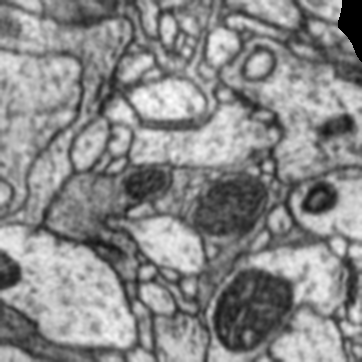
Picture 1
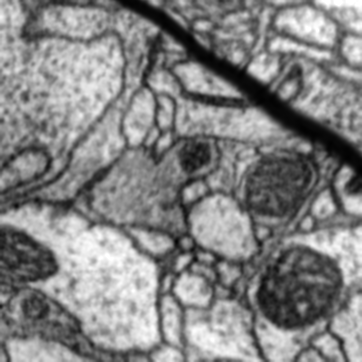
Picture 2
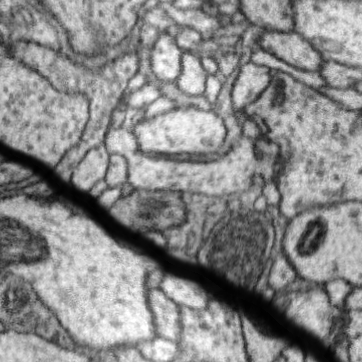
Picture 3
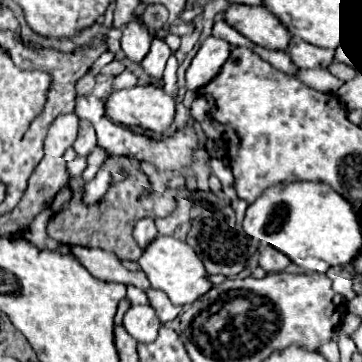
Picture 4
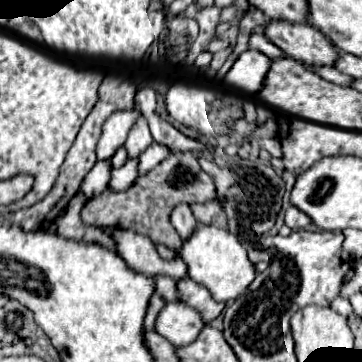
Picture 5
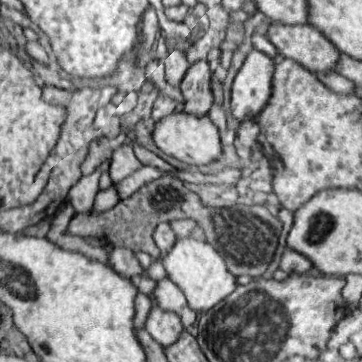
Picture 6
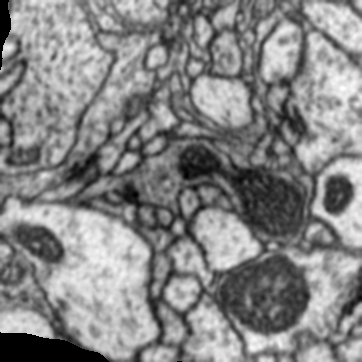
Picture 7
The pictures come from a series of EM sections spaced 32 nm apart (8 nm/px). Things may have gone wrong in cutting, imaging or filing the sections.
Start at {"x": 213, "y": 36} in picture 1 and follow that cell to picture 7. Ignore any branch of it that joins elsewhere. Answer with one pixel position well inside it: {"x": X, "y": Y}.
{"x": 280, "y": 54}

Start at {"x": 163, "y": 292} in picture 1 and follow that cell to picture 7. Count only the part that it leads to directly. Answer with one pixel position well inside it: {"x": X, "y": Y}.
{"x": 182, "y": 292}

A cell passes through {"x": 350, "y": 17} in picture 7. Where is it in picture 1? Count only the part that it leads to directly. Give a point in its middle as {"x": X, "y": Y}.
{"x": 259, "y": 0}

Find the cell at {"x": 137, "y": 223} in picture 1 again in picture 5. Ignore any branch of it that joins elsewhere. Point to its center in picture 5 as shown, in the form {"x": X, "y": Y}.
{"x": 214, "y": 257}

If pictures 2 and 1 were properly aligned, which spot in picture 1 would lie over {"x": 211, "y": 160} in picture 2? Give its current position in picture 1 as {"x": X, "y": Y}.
{"x": 164, "y": 187}

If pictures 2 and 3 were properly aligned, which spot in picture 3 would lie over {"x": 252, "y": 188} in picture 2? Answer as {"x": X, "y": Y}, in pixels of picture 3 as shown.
{"x": 215, "y": 254}

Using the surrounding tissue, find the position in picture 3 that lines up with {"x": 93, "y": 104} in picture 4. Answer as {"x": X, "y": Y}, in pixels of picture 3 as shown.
{"x": 124, "y": 139}

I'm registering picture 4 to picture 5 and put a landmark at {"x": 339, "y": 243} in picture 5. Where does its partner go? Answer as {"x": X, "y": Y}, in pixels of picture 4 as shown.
{"x": 327, "y": 287}

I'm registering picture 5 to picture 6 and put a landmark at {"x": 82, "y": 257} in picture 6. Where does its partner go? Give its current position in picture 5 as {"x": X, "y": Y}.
{"x": 96, "y": 252}

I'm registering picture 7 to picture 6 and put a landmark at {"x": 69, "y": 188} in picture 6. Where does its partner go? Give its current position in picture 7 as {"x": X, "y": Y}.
{"x": 98, "y": 147}

